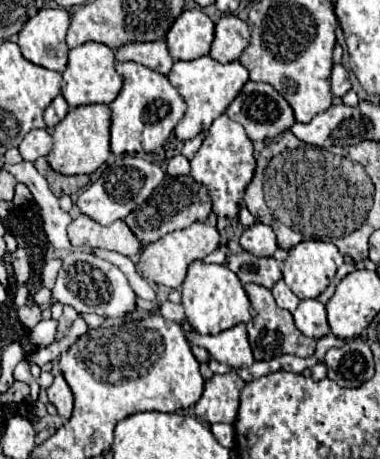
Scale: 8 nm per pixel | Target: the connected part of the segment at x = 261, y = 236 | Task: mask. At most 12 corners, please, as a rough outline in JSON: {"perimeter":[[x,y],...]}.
{"perimeter":[[255,223],[245,229],[239,245],[255,257],[277,251],[269,225]]}

